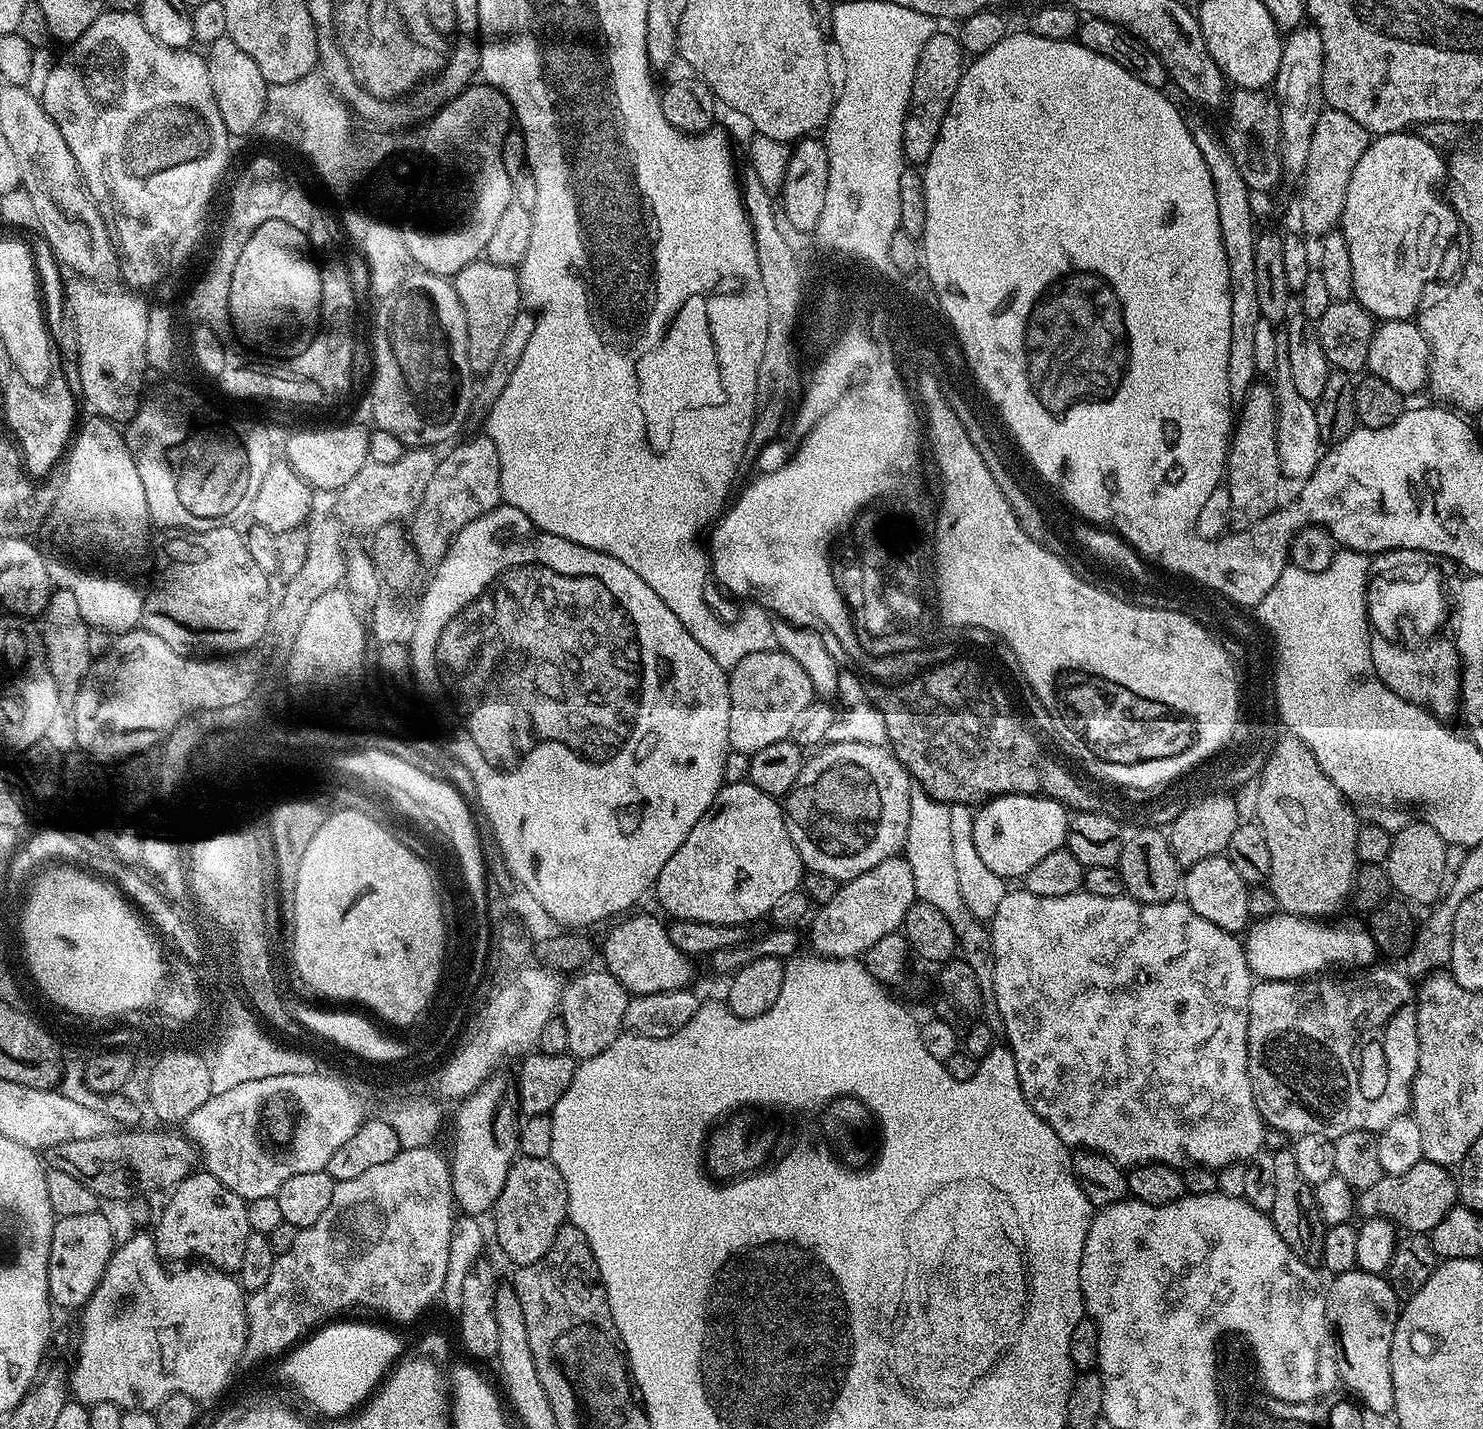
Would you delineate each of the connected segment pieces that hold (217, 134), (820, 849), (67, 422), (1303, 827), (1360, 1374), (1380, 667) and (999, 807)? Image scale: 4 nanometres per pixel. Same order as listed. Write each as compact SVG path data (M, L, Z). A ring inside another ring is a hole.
M105 10L94 22L90 22L90 30L67 45L64 57L53 66L44 80L44 89L38 95L46 114L54 118L62 138L66 138L66 146L70 146L70 154L74 154L74 162L84 175L84 184L93 198L108 196L107 211L110 214L110 228L118 245L119 255L124 256L123 280L134 290L152 288L179 260L184 260L192 252L192 247L200 240L199 224L208 212L208 203L212 200L212 191L220 180L220 175L228 168L228 143L230 137L226 130L226 122L222 122L222 114L218 114L218 102L214 102L214 90L210 90L210 70L208 61L188 48L171 48L162 46L146 26L142 26L142 18L136 12L114 12Z
M836 742L821 747L812 755L805 759L794 786L783 797L786 830L807 871L830 874L830 878L837 882L858 878L860 874L873 870L874 866L903 849L910 823L910 800L914 781L898 762L896 755L882 745Z
M53 374L42 386L30 386L22 377L13 375L4 388L4 420L7 431L14 437L22 457L23 467L32 478L44 478L56 463L61 463L77 427L76 396L68 380Z
M1284 734L1280 741L1271 745L1271 752L1266 758L1266 770L1264 771L1264 783L1260 789L1260 800L1258 801L1257 812L1254 817L1255 823L1260 825L1262 834L1266 834L1266 843L1270 850L1270 874L1268 875L1266 884L1272 889L1277 905L1285 912L1293 912L1296 916L1305 918L1332 918L1336 911L1345 903L1349 903L1356 879L1356 870L1358 861L1356 859L1356 829L1358 827L1358 813L1355 808L1349 804L1348 799L1342 794L1342 790L1338 790L1338 786L1334 786L1334 782L1330 782L1330 778L1326 774L1326 770L1322 770L1322 766L1318 766L1318 758L1314 758L1314 754L1308 747L1303 744L1296 736Z
M1363 1271L1331 1277L1324 1301L1336 1345L1336 1375L1359 1403L1375 1412L1394 1409L1390 1350L1398 1315L1398 1297L1383 1275ZM1332 1283L1332 1285L1330 1284Z
M1373 634L1370 638L1370 658L1378 678L1382 678L1382 682L1394 690L1394 694L1406 698L1406 702L1427 708L1448 722L1452 715L1457 715L1460 706L1460 656L1451 639L1440 639L1431 642L1397 642Z
M993 796L975 809L973 836L983 864L1005 878L1022 878L1046 854L1065 847L1068 817L1063 803L1043 796Z

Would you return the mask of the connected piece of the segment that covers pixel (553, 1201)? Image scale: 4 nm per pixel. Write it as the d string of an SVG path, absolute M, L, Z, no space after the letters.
M529 1156L513 1160L502 1186L502 1194L498 1194L491 1209L491 1216L496 1223L496 1240L512 1266L538 1262L538 1258L550 1250L554 1234L558 1234L558 1230L568 1220L566 1182L562 1182L558 1166L554 1166L551 1159Z

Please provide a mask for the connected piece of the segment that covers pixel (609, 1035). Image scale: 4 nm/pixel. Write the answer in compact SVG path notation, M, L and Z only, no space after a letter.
M585 970L571 977L572 985L565 987L560 994L558 1019L566 1026L566 1034L570 1034L568 1052L577 1061L594 1058L594 1054L602 1054L610 1042L617 1040L625 1031L624 1015L630 999L630 993L606 970L592 972Z

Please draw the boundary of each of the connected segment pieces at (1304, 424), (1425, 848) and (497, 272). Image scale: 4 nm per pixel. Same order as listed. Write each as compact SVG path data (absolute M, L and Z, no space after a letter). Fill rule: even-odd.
M1284 328L1277 329L1275 334L1277 361L1272 373L1273 392L1276 395L1276 441L1280 471L1295 482L1303 482L1314 474L1322 455L1322 441L1318 434L1318 418L1315 403L1307 401L1298 394L1291 377L1290 358L1287 353L1287 339Z
M1419 822L1405 824L1393 835L1390 854L1382 865L1388 872L1388 881L1392 884L1392 892L1413 905L1415 905L1414 903L1428 904L1427 906L1435 905L1441 899L1442 889L1446 884L1444 872L1449 871L1447 848L1448 845L1444 843L1442 834L1438 834L1438 830L1434 830L1434 826Z
M481 258L458 270L454 283L466 314L466 358L470 358L470 370L474 374L483 374L494 366L502 341L510 331L514 318L522 310L520 273L516 268L498 266Z

